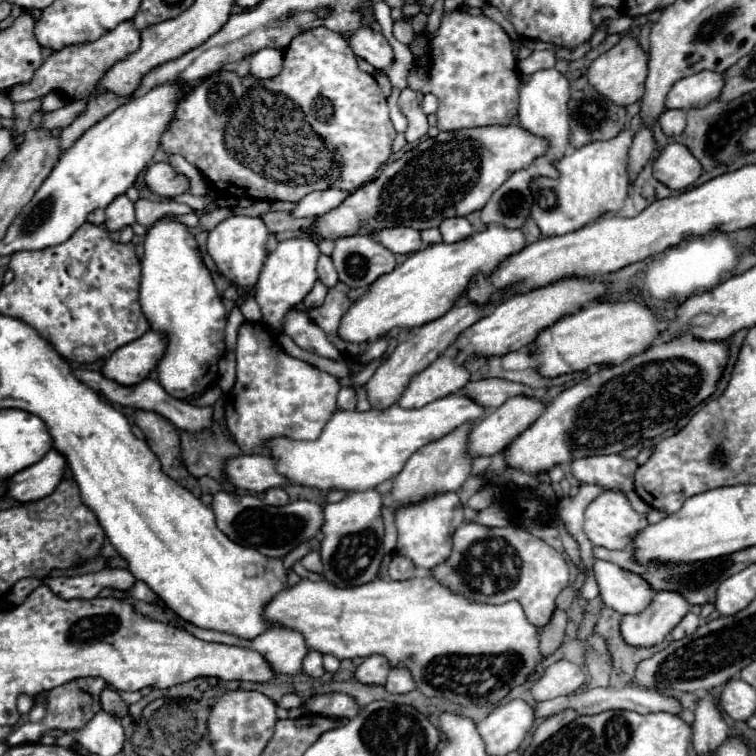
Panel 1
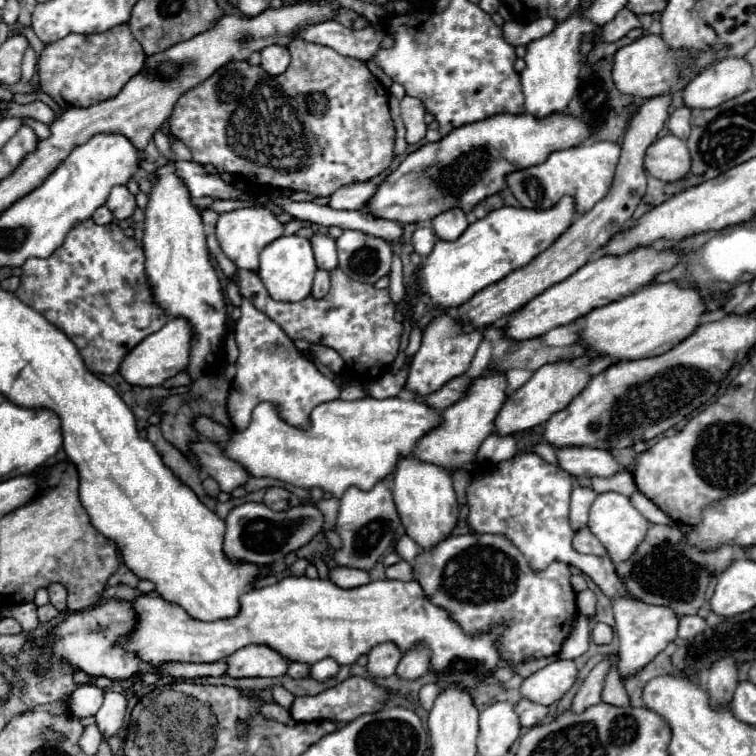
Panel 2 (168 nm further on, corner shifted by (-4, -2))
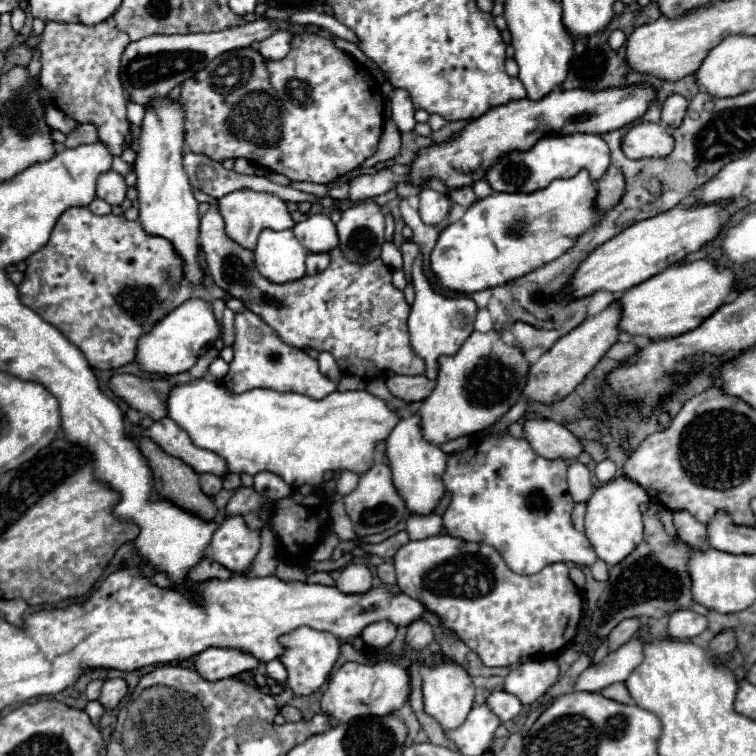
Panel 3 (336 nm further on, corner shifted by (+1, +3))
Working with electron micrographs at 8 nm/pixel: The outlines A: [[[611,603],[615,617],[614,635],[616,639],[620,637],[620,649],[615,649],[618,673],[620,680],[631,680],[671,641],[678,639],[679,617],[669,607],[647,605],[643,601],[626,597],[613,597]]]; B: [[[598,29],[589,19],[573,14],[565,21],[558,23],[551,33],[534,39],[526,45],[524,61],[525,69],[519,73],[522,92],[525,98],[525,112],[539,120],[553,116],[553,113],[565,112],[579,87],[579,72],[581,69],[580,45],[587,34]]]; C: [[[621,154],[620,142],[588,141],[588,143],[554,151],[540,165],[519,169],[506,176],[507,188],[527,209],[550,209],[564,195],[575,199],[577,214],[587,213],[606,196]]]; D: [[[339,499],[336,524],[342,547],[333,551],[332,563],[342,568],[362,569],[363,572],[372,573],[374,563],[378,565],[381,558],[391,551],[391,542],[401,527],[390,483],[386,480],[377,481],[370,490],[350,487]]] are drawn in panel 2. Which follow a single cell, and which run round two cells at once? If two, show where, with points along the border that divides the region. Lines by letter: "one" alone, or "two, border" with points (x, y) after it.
A: one
B: one
C: one
D: one

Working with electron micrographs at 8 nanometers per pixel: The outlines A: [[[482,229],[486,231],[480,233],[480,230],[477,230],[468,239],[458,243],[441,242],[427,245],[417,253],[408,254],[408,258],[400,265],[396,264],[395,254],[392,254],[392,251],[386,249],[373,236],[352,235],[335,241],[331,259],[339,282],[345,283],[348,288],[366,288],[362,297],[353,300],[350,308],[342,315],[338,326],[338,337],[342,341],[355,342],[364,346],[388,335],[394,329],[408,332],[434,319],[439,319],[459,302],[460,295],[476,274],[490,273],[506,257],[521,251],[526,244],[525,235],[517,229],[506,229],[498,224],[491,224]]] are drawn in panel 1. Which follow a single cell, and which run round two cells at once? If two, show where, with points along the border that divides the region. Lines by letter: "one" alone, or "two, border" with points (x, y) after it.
A: two, border (397, 265), (389, 272), (378, 276), (366, 288)

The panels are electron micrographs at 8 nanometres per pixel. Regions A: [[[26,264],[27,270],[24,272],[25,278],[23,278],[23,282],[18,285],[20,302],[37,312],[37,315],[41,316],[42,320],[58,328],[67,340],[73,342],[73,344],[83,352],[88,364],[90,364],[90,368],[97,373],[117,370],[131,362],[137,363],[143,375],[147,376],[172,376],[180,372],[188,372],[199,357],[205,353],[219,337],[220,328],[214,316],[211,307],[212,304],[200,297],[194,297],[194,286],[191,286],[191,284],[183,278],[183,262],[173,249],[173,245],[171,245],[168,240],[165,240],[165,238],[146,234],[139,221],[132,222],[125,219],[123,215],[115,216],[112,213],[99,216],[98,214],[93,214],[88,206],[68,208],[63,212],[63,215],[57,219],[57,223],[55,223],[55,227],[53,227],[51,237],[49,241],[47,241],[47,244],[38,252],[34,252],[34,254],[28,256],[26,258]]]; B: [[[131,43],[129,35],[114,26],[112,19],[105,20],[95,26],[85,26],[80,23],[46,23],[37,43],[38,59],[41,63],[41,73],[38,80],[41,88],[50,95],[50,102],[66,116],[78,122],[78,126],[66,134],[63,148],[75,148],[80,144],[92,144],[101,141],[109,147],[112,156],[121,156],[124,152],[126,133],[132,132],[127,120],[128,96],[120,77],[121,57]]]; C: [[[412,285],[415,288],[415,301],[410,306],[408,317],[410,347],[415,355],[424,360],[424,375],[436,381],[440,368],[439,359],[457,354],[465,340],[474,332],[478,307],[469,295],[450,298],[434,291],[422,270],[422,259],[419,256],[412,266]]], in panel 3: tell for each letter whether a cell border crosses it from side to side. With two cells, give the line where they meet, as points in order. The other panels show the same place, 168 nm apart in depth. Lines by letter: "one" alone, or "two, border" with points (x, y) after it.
A: two, border (193, 297), (189, 297), (177, 307), (174, 307), (137, 340), (134, 361)
B: two, border (78, 124), (82, 122), (93, 123), (98, 129), (98, 140)
C: one

